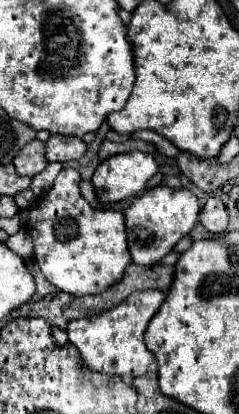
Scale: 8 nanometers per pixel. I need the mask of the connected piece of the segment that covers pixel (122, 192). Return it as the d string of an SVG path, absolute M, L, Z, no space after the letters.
M129 151L101 161L91 177L91 183L103 203L117 203L139 195L155 173L157 163L151 155Z

